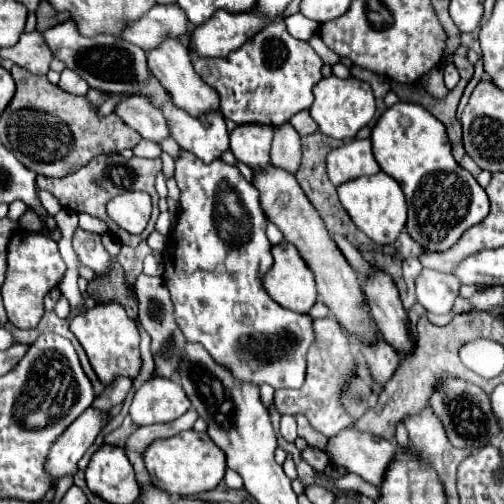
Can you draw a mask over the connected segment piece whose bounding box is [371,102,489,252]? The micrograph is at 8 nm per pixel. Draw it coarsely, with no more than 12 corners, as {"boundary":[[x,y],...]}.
{"boundary":[[423,106],[373,126],[381,170],[403,188],[407,232],[449,250],[489,214]]}

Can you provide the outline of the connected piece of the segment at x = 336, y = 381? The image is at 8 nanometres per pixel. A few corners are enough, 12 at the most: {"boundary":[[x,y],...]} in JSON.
{"boundary":[[333,316],[315,320],[305,384],[275,392],[279,414],[305,414],[331,438],[343,412],[351,342]]}

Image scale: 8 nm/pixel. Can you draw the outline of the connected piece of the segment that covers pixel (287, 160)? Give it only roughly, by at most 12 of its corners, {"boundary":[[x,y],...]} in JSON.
{"boundary":[[289,122],[275,128],[271,162],[291,174],[301,164],[301,140]]}

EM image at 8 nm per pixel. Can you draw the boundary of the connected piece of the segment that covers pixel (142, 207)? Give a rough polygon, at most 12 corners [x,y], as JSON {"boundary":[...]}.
{"boundary":[[125,192],[107,214],[125,230],[141,232],[151,216],[147,192]]}

